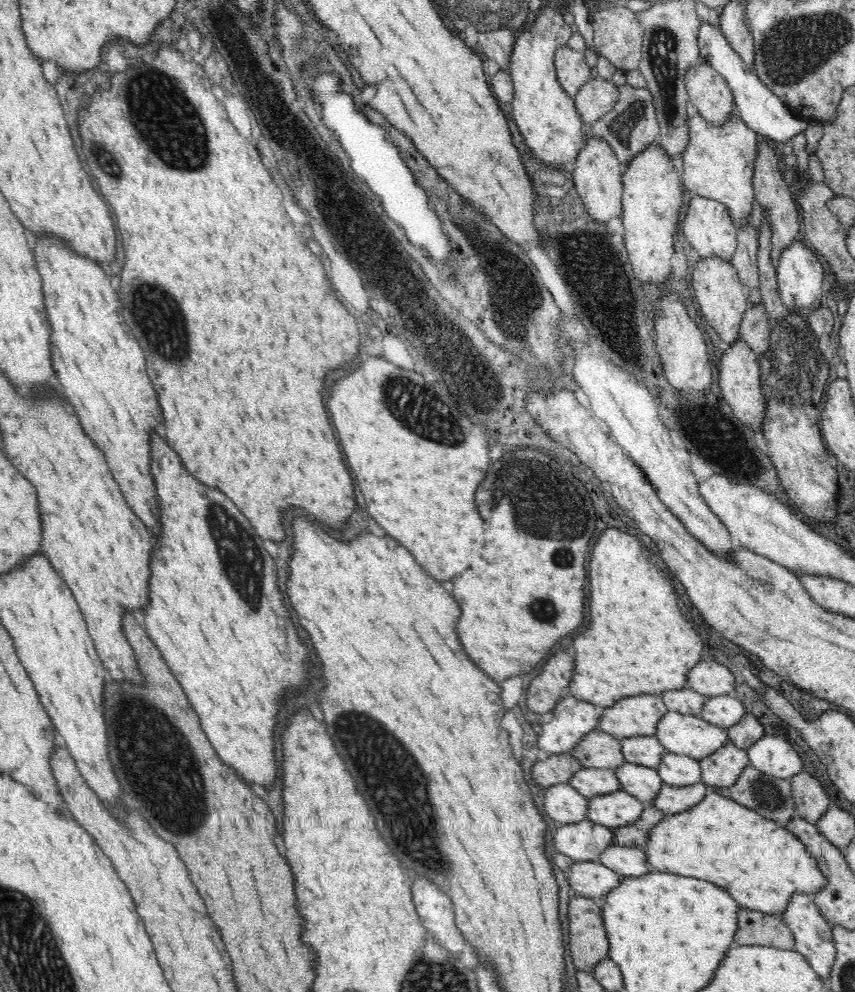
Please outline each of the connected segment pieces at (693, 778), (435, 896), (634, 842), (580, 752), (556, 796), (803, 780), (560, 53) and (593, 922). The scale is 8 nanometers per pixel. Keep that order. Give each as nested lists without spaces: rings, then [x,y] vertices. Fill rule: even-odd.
[[[666,751],[657,768],[664,783],[672,786],[692,786],[702,782],[699,761],[683,755]]]
[[[422,876],[412,883],[411,894],[422,925],[440,946],[458,960],[464,948],[464,937],[457,928],[451,899]]]
[[[646,806],[644,812],[628,826],[611,829],[614,844],[621,847],[636,847],[645,850],[650,829],[666,816],[654,806]]]
[[[592,730],[584,735],[570,753],[576,757],[584,767],[607,768],[615,770],[624,764],[620,741],[602,730]]]
[[[569,783],[542,788],[544,810],[557,825],[579,823],[587,818],[588,799]]]
[[[800,772],[790,777],[789,783],[798,816],[810,824],[817,824],[828,805],[832,804],[820,781],[809,773]]]
[[[568,45],[556,49],[554,64],[558,82],[572,97],[576,96],[584,82],[591,80],[591,68],[584,61],[584,52],[570,49]]]
[[[574,896],[568,904],[570,956],[578,971],[592,972],[608,954],[601,902],[588,897]]]

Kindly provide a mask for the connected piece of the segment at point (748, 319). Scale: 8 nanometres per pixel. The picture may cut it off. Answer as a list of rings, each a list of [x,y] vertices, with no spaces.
[[[760,300],[760,304],[749,304],[744,312],[744,318],[740,324],[739,334],[741,339],[757,354],[759,359],[770,344],[769,316],[765,305]]]

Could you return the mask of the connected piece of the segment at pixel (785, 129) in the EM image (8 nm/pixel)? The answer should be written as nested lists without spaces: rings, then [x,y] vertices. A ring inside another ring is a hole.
[[[701,22],[698,32],[700,58],[710,65],[728,82],[728,88],[734,95],[736,113],[757,134],[774,142],[788,142],[802,134],[808,128],[809,122],[792,115],[784,101],[774,95],[757,77],[742,57],[730,46],[726,37],[718,27]]]

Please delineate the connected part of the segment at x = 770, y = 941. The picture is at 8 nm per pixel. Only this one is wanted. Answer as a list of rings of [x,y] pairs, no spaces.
[[[739,908],[738,928],[734,944],[738,946],[763,945],[794,951],[795,939],[792,930],[781,915],[768,915],[754,910]]]

